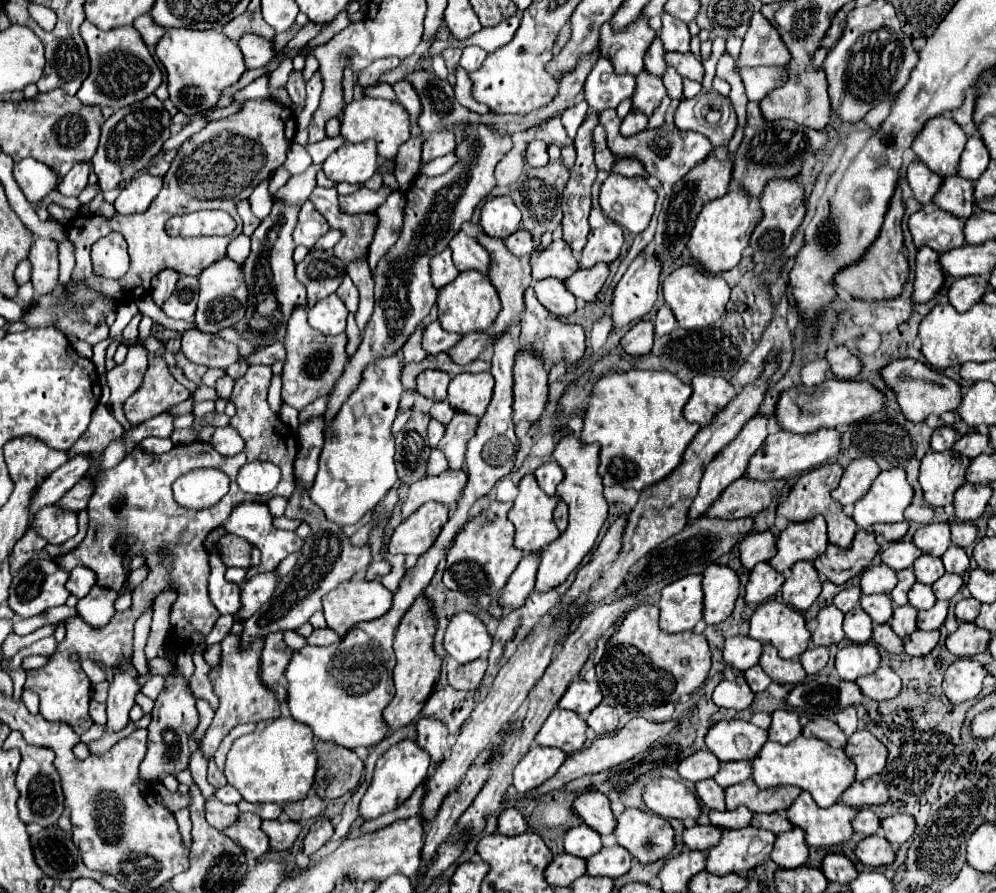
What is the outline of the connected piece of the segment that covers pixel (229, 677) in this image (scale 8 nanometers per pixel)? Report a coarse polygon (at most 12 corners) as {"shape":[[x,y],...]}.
{"shape":[[263,640],[221,642],[209,672],[219,698],[199,742],[213,758],[231,728],[279,718],[279,702],[259,684]]}

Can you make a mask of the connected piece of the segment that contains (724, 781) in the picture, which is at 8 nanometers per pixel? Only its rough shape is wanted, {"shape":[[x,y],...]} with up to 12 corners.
{"shape":[[723,762],[715,782],[723,788],[751,778],[751,762]]}

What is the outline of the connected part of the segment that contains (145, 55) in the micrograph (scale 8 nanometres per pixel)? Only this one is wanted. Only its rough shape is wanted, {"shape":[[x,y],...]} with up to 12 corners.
{"shape":[[81,24],[91,70],[77,92],[113,110],[153,94],[159,66],[133,26]]}

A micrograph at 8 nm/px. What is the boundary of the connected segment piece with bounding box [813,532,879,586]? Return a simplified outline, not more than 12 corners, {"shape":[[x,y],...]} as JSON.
{"shape":[[857,532],[849,550],[829,544],[813,562],[841,586],[865,570],[877,552],[875,534]]}

